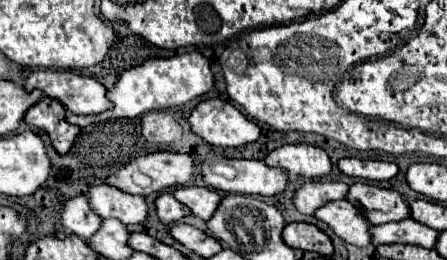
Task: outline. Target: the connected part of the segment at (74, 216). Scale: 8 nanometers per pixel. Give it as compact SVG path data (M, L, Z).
M75 196L75 198L69 198L63 204L61 224L63 224L63 228L71 230L79 238L89 240L97 232L97 226L101 224L101 218L97 218L93 214L93 210L89 210L89 204L85 202L85 196Z

